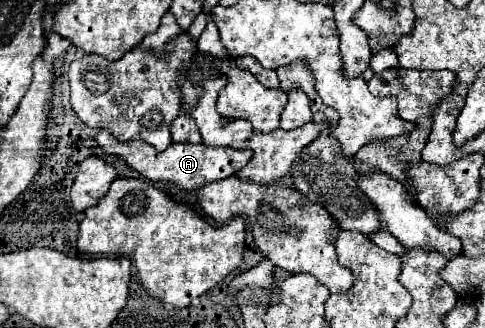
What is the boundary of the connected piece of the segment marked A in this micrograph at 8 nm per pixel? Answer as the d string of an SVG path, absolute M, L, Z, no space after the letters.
M100 130L96 136L98 146L106 154L114 154L126 160L130 168L140 172L144 178L152 182L164 182L164 184L176 184L182 190L198 190L200 186L206 186L208 182L216 182L222 178L228 178L236 174L240 168L246 166L246 162L252 158L250 150L234 150L234 148L214 148L206 144L170 144L164 152L154 150L146 142L132 140L132 142L118 142L108 130Z

